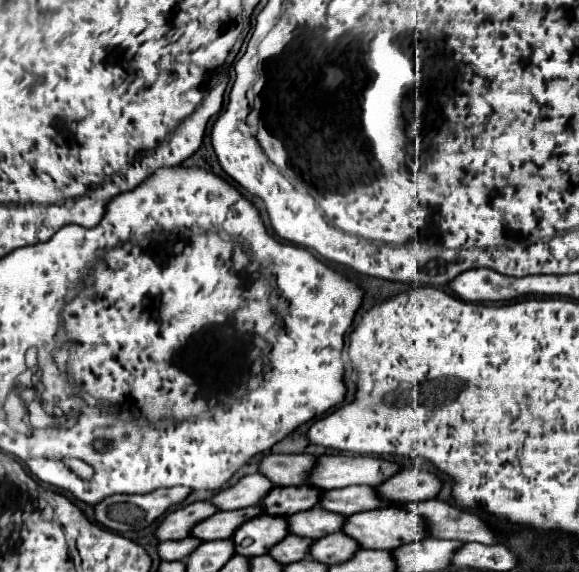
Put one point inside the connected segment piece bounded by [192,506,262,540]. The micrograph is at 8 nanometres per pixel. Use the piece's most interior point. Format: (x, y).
(222, 525)

